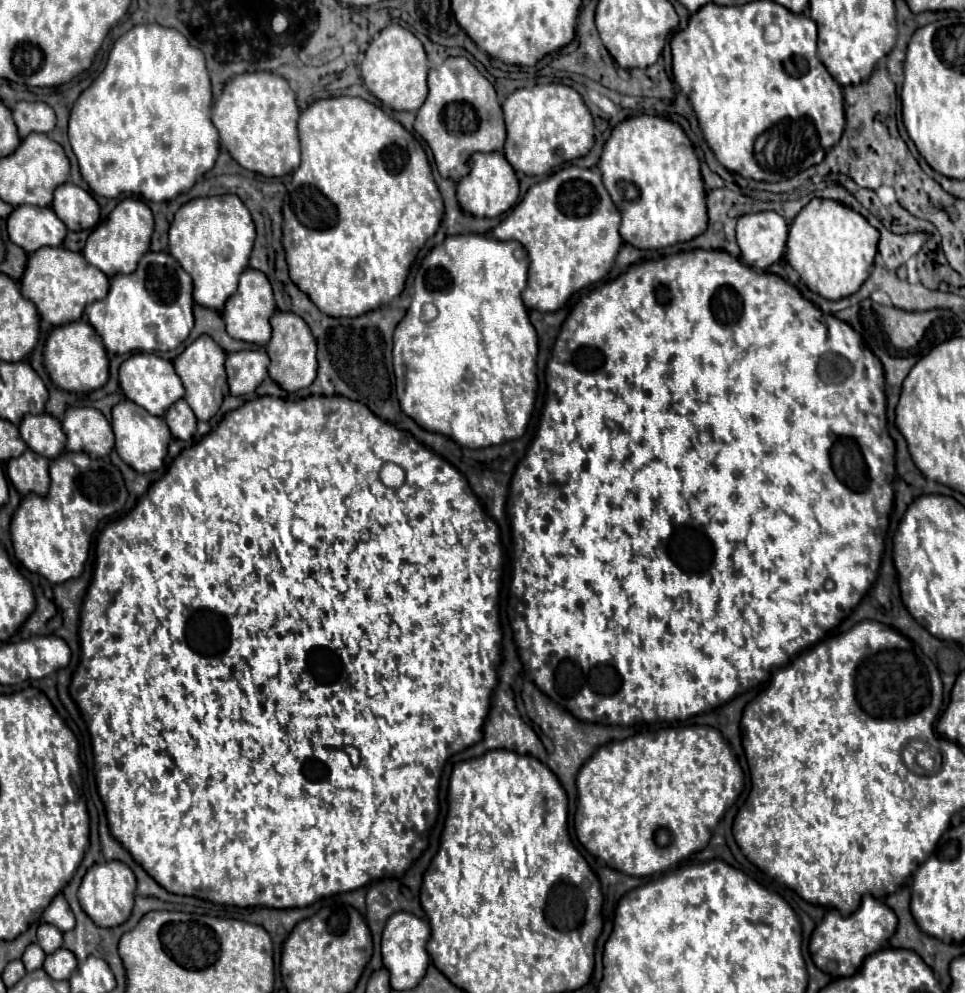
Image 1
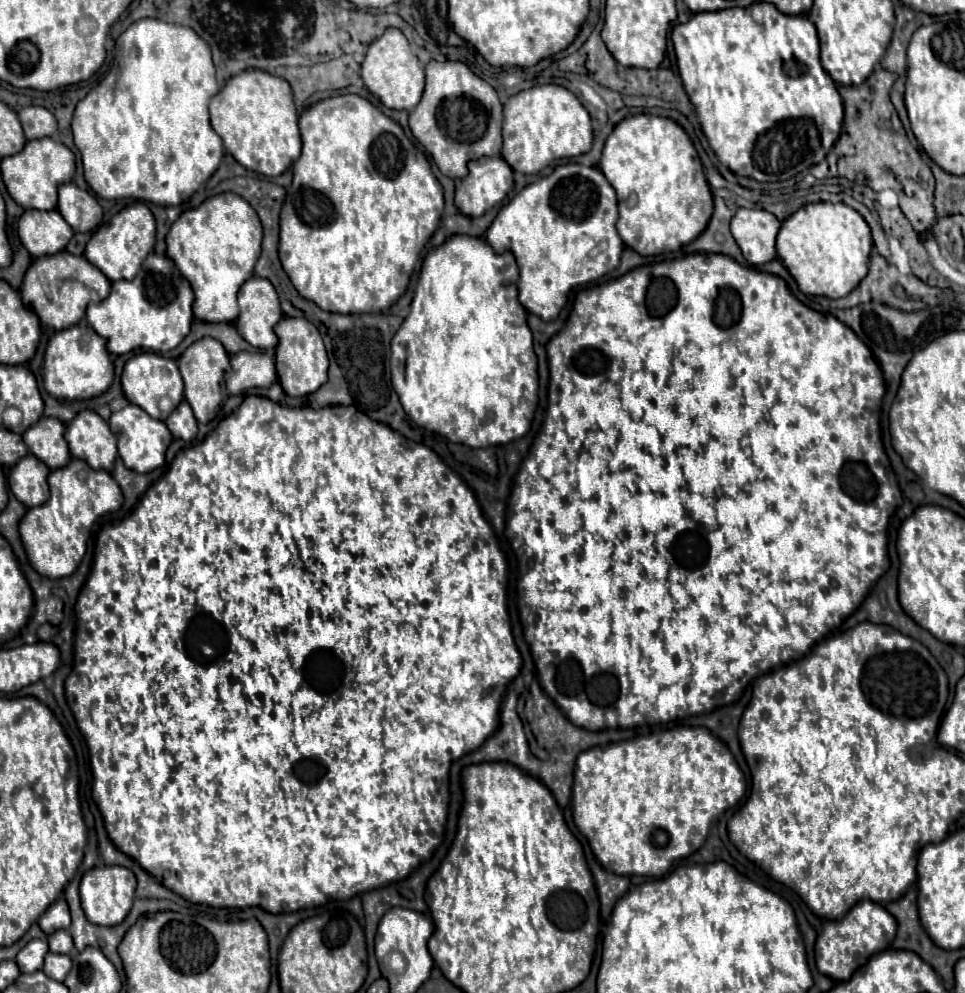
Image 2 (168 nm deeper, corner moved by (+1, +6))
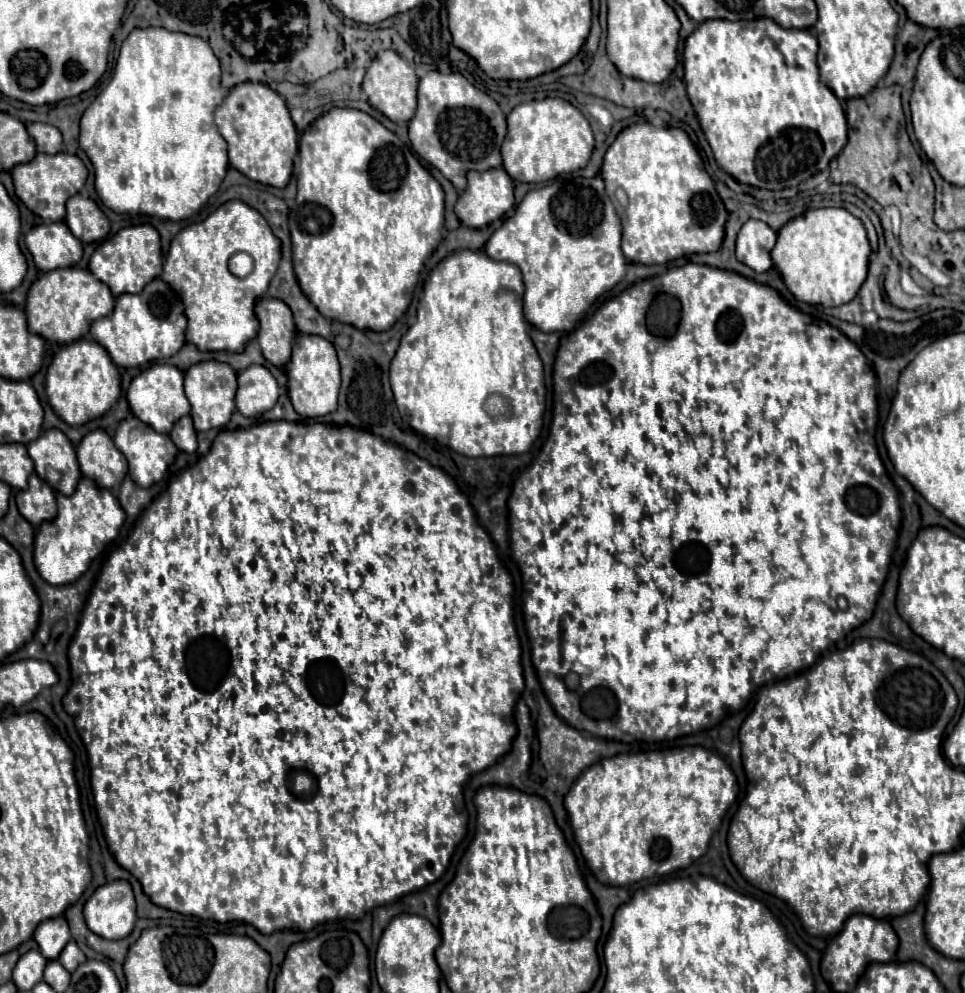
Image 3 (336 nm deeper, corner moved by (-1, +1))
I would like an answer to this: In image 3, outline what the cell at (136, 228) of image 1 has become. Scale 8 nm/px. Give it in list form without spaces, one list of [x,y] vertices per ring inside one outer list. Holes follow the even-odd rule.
[[[152,225],[120,229],[114,237],[100,243],[88,263],[88,269],[96,279],[110,287],[114,297],[124,293],[140,293],[140,289],[148,285],[148,281],[162,275],[162,249],[158,231]]]

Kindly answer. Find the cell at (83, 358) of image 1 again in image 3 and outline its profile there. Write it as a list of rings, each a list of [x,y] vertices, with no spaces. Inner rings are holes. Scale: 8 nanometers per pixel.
[[[90,339],[64,345],[52,359],[46,373],[46,395],[52,409],[72,427],[80,427],[90,419],[110,411],[120,395],[120,371],[108,357],[106,349]]]

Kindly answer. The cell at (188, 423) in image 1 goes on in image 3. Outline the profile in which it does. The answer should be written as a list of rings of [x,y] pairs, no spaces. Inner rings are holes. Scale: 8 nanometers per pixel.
[[[182,417],[176,421],[172,433],[170,433],[174,445],[180,449],[180,451],[186,451],[186,453],[194,453],[196,451],[196,429],[192,425],[192,419],[190,417]]]

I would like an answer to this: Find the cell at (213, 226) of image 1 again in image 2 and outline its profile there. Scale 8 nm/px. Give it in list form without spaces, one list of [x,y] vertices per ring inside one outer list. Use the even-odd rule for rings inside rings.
[[[222,192],[204,200],[200,206],[190,208],[178,216],[166,236],[166,254],[176,262],[182,276],[188,278],[194,290],[194,318],[204,322],[234,322],[238,316],[236,294],[244,280],[254,274],[254,264],[260,256],[262,226],[254,208],[234,192]]]

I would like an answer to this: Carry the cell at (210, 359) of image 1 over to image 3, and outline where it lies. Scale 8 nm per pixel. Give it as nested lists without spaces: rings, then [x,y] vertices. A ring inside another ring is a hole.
[[[216,361],[192,365],[184,375],[184,387],[186,387],[186,397],[192,405],[190,417],[194,419],[194,425],[198,431],[224,427],[230,421],[230,417],[236,409],[234,397],[236,397],[236,389],[238,389],[236,373],[232,371],[230,365],[216,363]]]

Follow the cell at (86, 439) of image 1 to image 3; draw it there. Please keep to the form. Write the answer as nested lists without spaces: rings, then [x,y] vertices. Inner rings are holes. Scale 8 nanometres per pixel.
[[[102,429],[88,433],[80,441],[76,457],[82,475],[92,477],[92,481],[104,485],[104,489],[114,489],[128,473],[128,461],[124,461],[124,455]]]

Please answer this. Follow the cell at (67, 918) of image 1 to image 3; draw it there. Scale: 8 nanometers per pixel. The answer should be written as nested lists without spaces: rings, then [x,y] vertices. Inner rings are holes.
[[[54,917],[54,919],[40,923],[38,929],[34,931],[34,939],[38,943],[40,953],[44,953],[48,961],[58,959],[60,949],[64,949],[64,945],[70,941],[70,929],[68,929],[66,919]]]

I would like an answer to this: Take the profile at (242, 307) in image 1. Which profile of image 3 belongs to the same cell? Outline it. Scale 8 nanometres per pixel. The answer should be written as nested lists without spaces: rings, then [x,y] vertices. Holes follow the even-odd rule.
[[[264,297],[256,305],[260,331],[258,331],[258,343],[262,347],[264,357],[276,365],[284,367],[290,361],[292,355],[292,337],[296,335],[296,327],[292,321],[292,311],[284,301]]]

